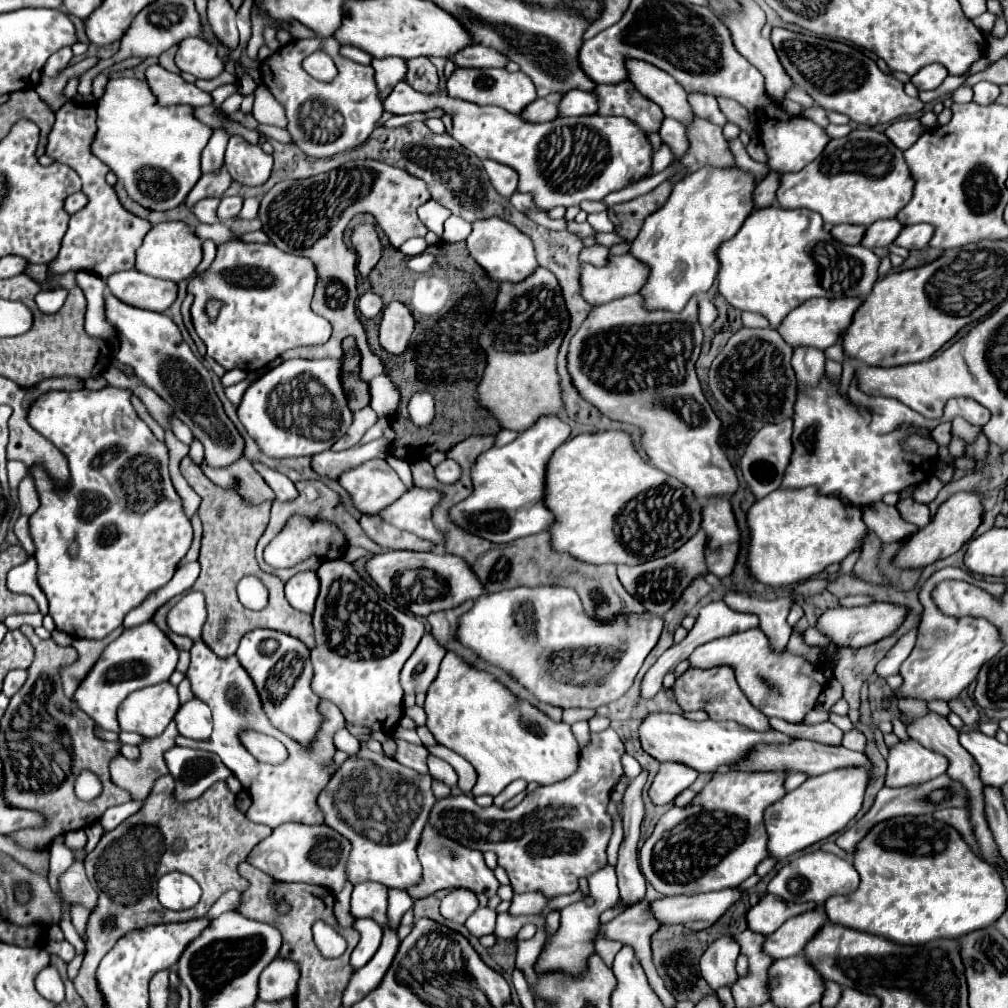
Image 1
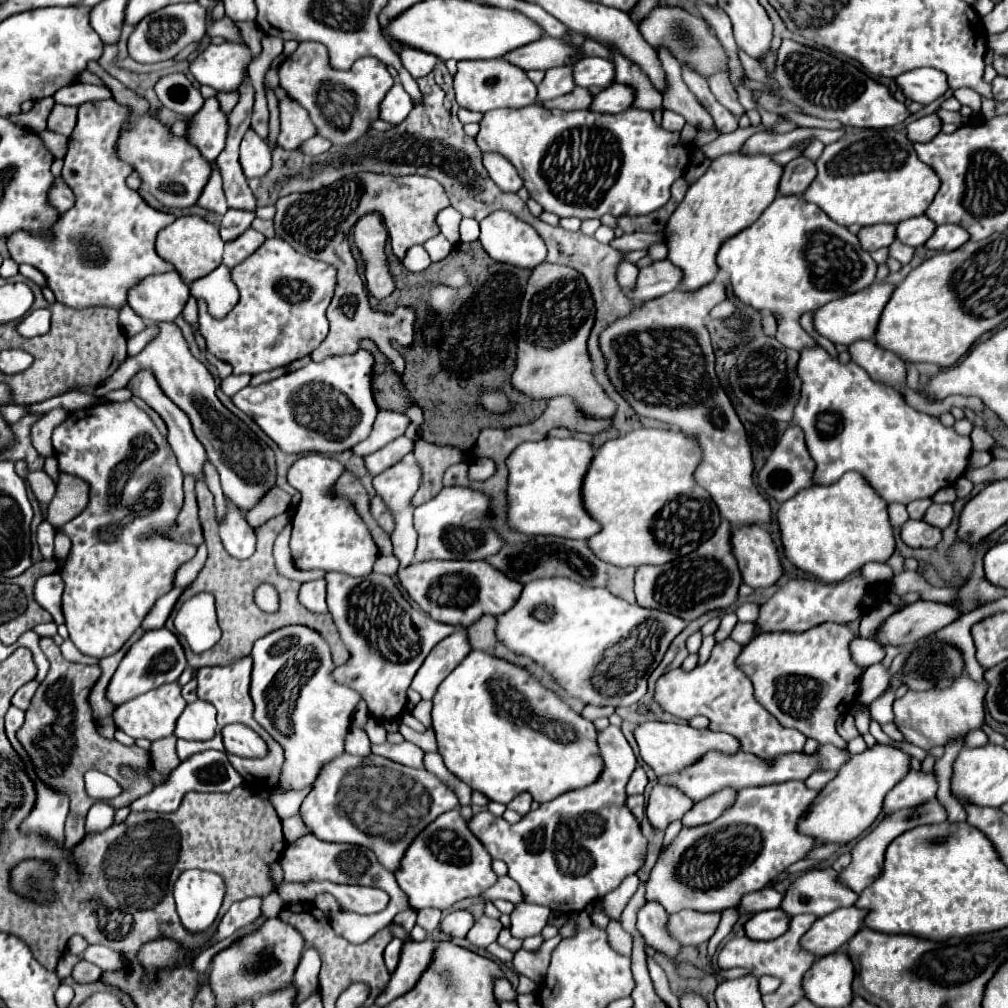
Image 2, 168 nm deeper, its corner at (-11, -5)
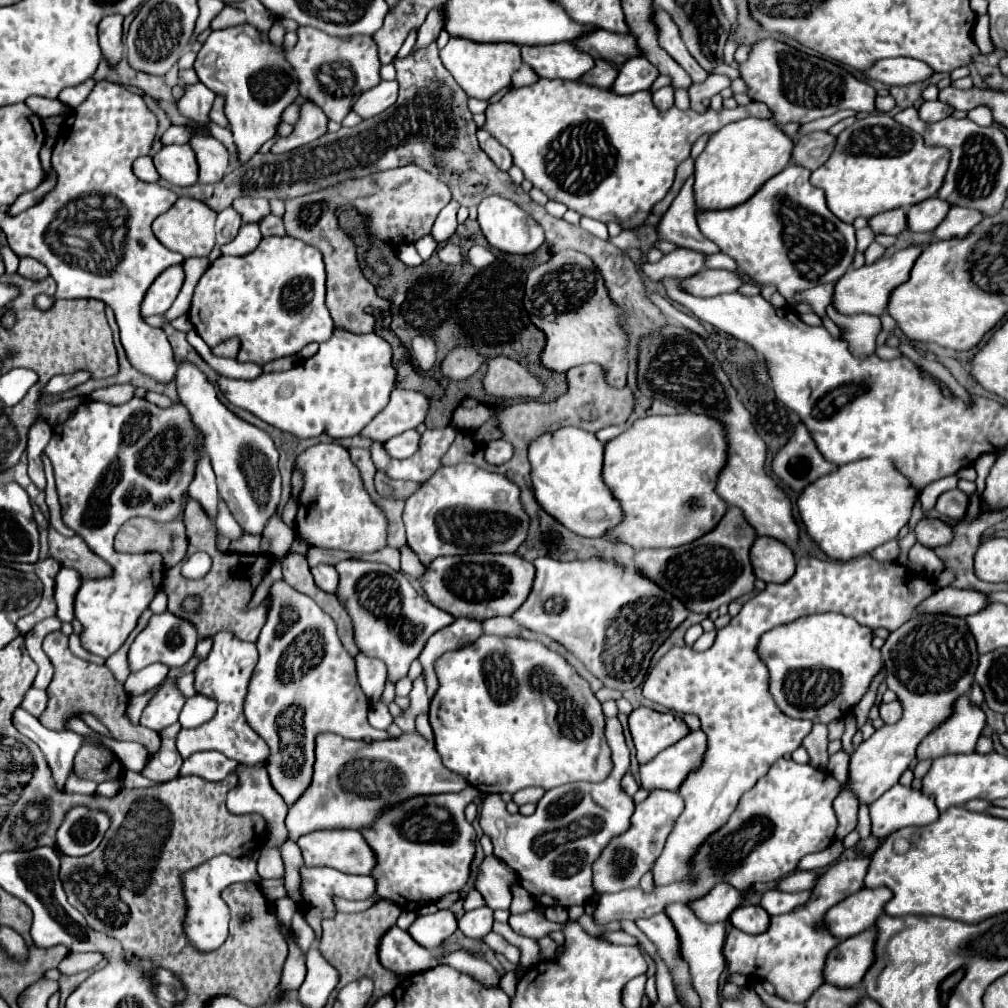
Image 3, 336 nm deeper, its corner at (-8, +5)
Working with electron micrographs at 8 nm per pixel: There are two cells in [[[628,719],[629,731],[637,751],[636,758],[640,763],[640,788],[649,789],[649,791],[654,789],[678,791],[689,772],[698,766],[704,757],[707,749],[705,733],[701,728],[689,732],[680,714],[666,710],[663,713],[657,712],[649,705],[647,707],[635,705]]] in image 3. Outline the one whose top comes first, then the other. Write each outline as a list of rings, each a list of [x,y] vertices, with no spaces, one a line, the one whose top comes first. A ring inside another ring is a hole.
[[[652,707],[633,708],[628,718],[629,731],[633,737],[636,758],[640,764],[652,761],[665,749],[689,734],[680,714],[670,711],[657,712]]]
[[[701,728],[666,747],[652,761],[639,765],[640,788],[678,791],[689,772],[704,757],[707,737]]]

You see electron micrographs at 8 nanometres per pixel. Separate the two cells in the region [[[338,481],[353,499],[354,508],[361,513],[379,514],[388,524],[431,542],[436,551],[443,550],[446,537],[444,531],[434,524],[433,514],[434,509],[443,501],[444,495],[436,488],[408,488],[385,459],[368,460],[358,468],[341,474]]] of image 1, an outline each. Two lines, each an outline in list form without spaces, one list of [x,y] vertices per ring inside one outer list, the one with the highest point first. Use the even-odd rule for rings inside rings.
[[[385,459],[368,460],[358,468],[352,468],[352,470],[341,474],[338,481],[353,499],[354,508],[357,508],[361,513],[380,514],[410,489]]]
[[[414,486],[379,515],[388,524],[412,532],[421,540],[431,542],[436,551],[441,551],[446,537],[434,524],[433,514],[443,498],[436,488]]]

